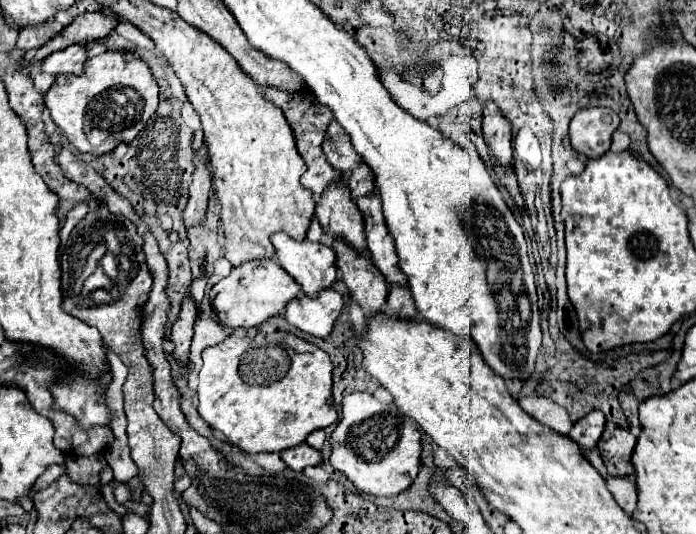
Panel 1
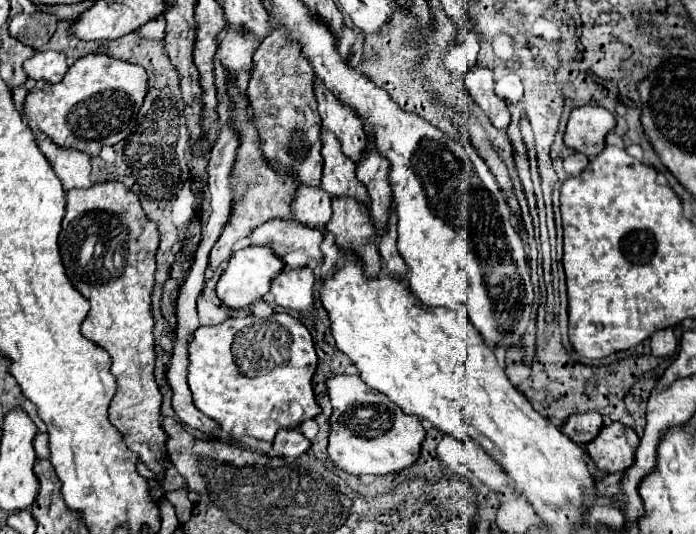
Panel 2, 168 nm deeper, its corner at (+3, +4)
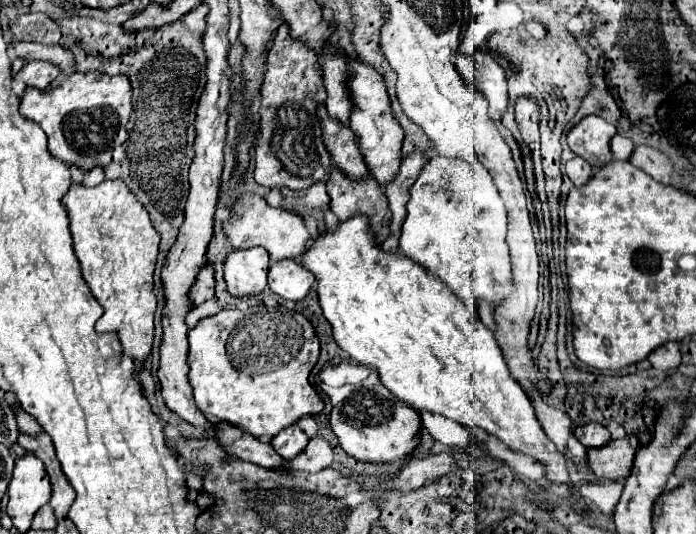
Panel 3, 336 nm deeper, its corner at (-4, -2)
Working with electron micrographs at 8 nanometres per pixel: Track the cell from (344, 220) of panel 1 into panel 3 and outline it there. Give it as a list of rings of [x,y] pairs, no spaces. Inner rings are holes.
[[[323,104],[317,106],[317,116],[323,130],[323,142],[331,154],[331,162],[339,166],[339,170],[347,170],[347,176],[351,178],[367,176],[365,160],[359,152],[355,132],[337,118],[331,118]]]

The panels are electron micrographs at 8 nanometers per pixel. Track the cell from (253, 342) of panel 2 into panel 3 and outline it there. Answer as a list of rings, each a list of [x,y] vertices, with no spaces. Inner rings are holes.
[[[263,304],[251,306],[249,310],[229,310],[207,316],[189,330],[189,382],[193,386],[195,402],[203,414],[211,416],[215,422],[227,422],[249,432],[255,438],[267,438],[283,454],[283,458],[293,460],[299,452],[305,450],[309,438],[295,424],[301,416],[313,416],[323,410],[323,400],[309,384],[309,372],[319,358],[319,340],[313,332],[311,322],[293,310],[287,308],[265,308]]]

